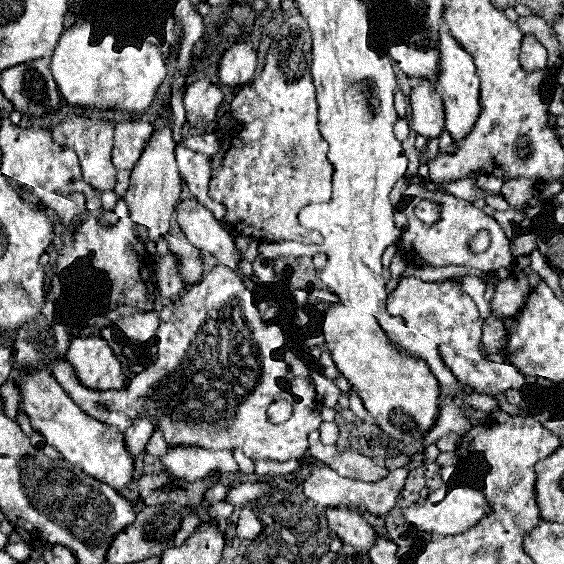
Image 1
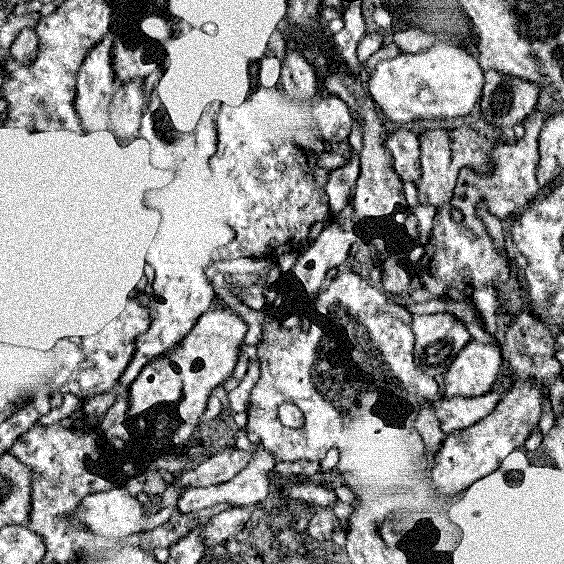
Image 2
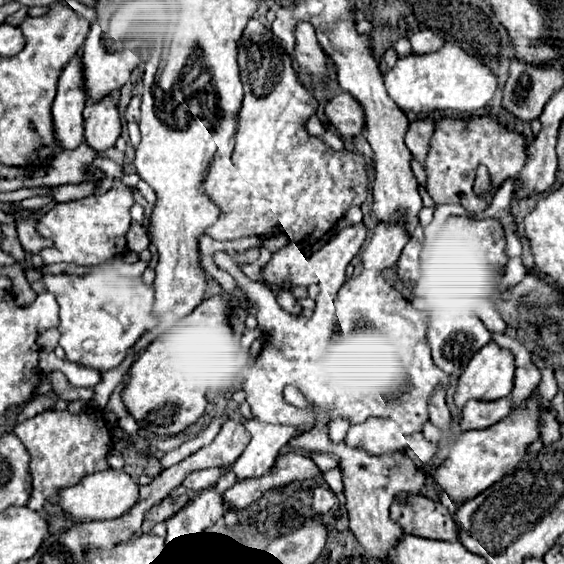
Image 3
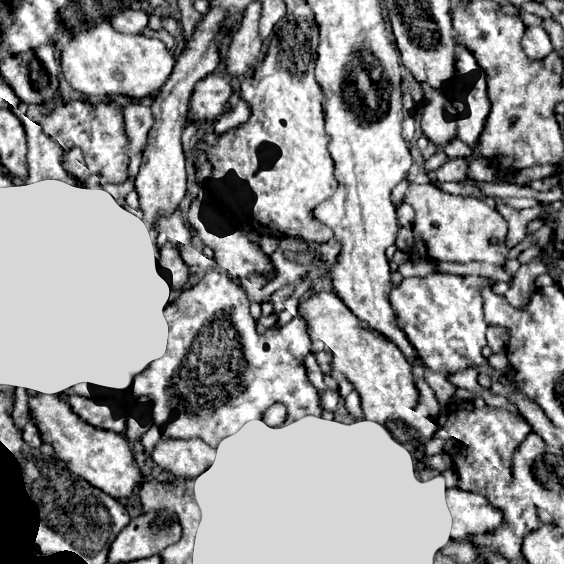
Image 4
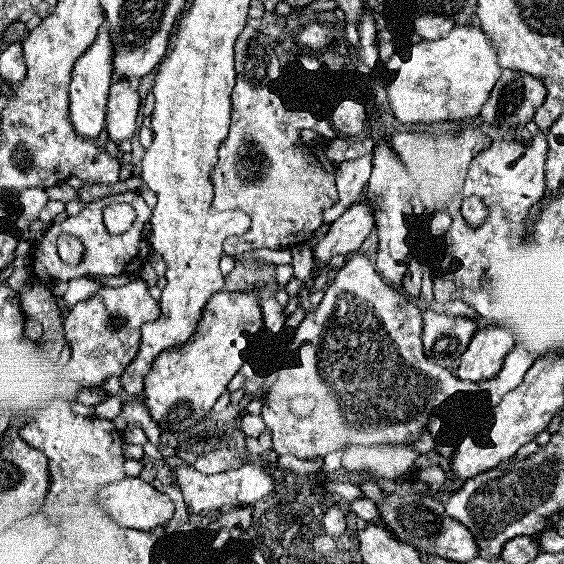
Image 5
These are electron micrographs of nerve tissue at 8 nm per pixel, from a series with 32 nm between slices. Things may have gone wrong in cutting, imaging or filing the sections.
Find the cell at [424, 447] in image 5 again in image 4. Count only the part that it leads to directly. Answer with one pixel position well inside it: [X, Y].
[150, 439]

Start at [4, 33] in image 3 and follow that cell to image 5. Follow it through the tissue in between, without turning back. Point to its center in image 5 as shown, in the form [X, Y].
[11, 65]

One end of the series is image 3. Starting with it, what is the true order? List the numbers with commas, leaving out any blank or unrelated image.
3, 4, 2, 1, 5

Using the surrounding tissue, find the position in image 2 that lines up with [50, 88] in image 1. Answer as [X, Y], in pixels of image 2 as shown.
[485, 105]

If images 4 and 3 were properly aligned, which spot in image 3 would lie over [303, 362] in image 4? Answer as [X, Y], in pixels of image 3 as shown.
[265, 343]

